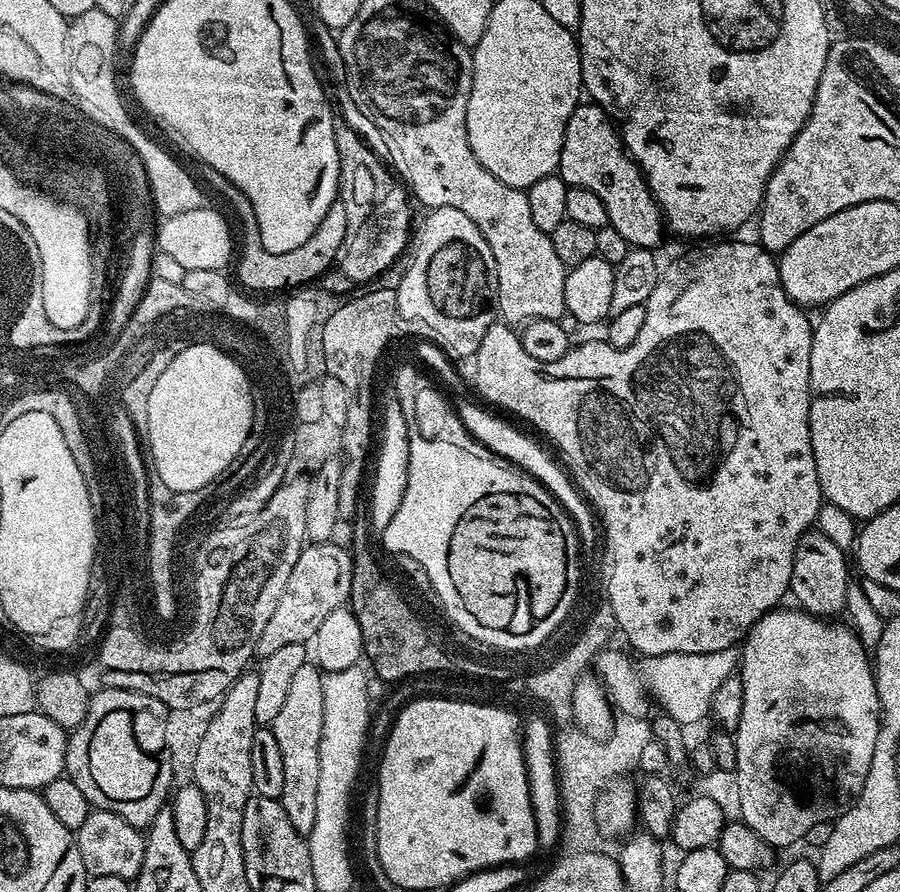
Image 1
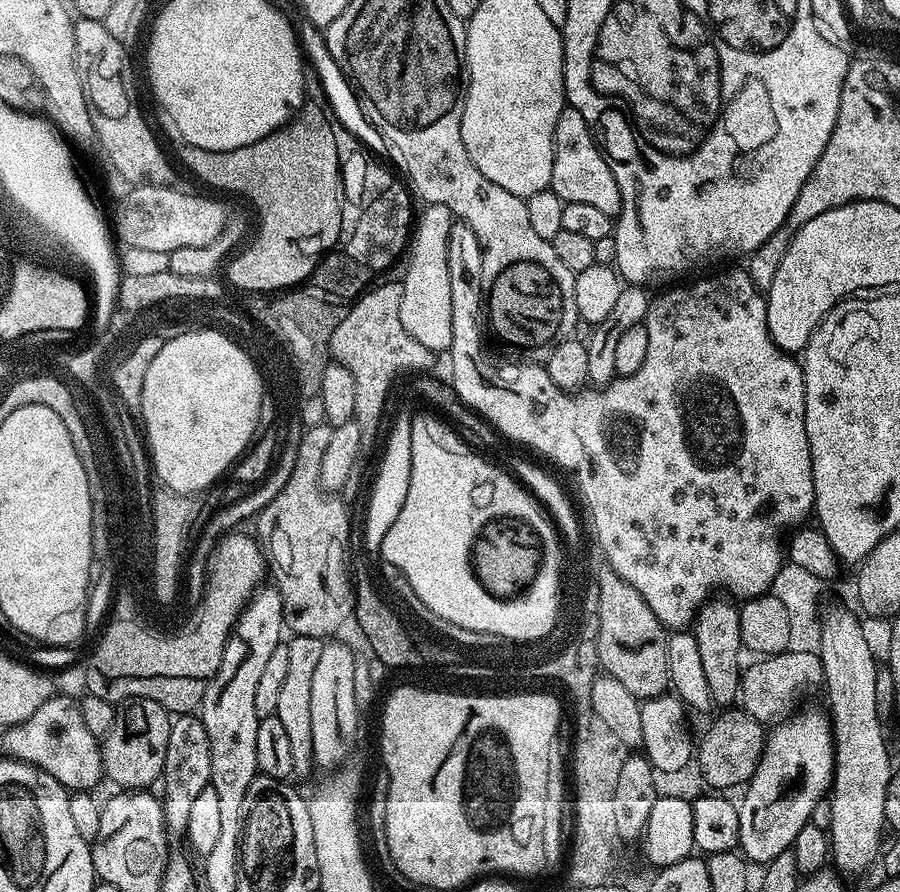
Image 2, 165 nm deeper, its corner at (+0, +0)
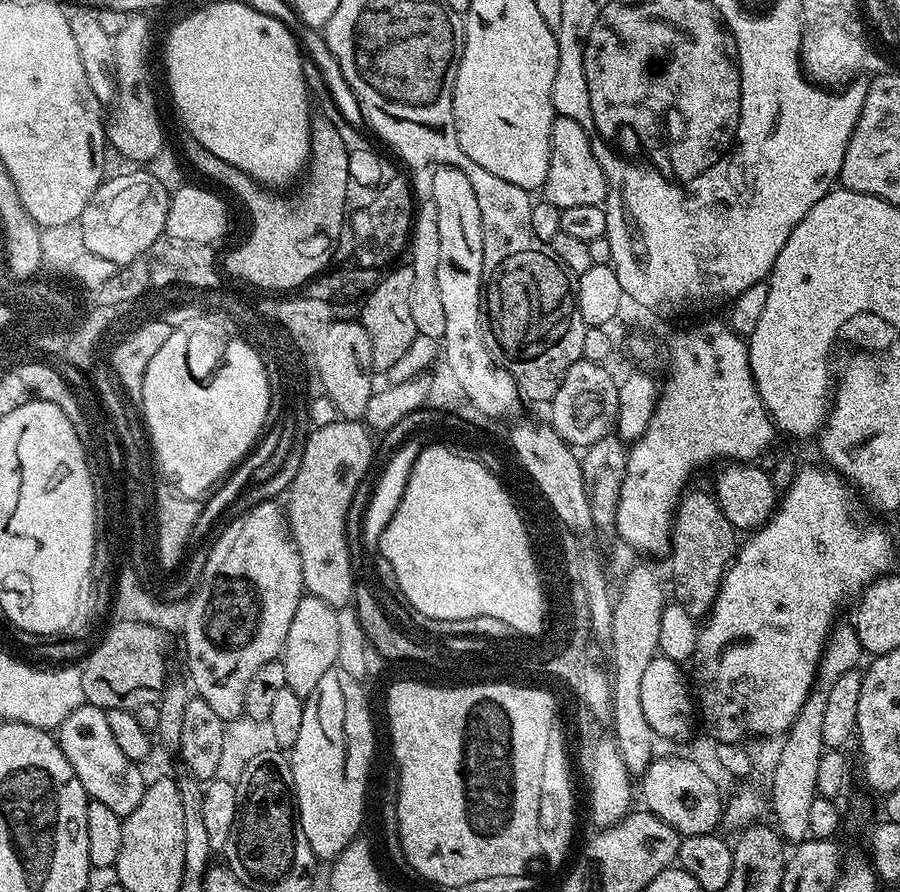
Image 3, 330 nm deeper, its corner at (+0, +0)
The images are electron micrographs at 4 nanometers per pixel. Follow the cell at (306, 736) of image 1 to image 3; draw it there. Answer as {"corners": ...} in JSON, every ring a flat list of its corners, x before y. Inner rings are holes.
{"corners":[[301,596,298,610,294,610,294,618,290,621,290,630,286,633,284,648,280,651,278,659,282,666,286,666,286,682,294,694,307,698,318,686,322,674,326,670,337,667,338,658,338,618,337,609,331,608,322,598]]}

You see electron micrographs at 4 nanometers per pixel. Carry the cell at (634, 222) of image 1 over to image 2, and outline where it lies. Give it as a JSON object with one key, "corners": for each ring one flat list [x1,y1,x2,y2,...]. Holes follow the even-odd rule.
{"corners":[[567,106,562,110,556,127,554,138,554,170,552,171,551,190,562,198,565,204,583,202,603,210,613,218,619,216,622,206,622,194,618,190,618,182,614,182,614,174,592,139,592,131,586,126,582,114]]}

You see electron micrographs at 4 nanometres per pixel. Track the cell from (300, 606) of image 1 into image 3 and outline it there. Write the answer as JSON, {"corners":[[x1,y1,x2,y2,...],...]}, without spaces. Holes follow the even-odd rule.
{"corners":[[341,418,330,422,330,426,312,428,300,448,302,462,298,474,294,474,294,482,286,493,286,527,300,555,307,595,322,598,322,602,337,610,345,607,354,596,354,552,348,543,347,518,353,511,352,499,372,464,372,439,373,433,360,420]]}

